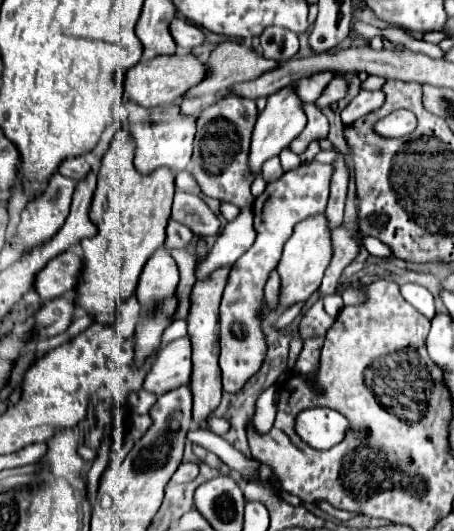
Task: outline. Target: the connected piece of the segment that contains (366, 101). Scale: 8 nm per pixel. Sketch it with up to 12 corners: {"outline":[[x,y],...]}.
{"outline":[[361,90],[343,110],[343,124],[383,104],[383,92]]}

